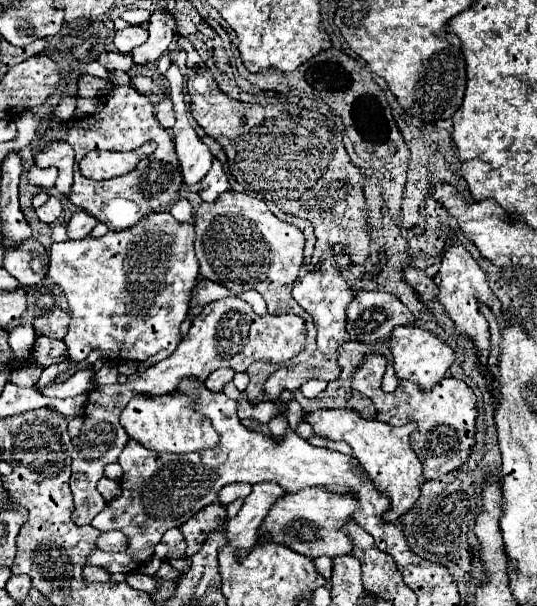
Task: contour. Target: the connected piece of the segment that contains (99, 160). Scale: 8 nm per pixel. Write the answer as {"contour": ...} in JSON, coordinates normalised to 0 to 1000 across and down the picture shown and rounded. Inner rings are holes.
{"contour":[[[270,234],[255,248],[244,251],[169,251],[155,257],[147,267],[151,287],[173,297],[199,297],[218,287],[233,287],[255,271],[255,261],[266,261],[270,254],[281,254],[289,248],[289,234]]]}

